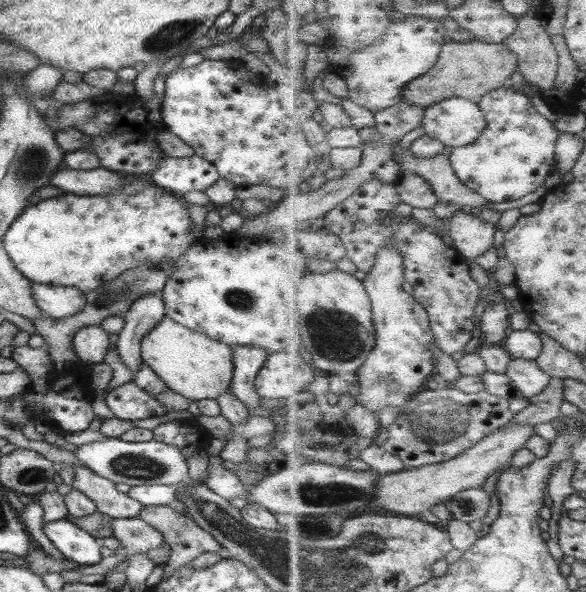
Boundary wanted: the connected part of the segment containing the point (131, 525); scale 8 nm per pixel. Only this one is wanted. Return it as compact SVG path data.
M137 516L123 519L111 518L110 526L112 536L119 542L119 547L113 551L113 554L125 562L132 555L146 553L163 543L162 535Z

